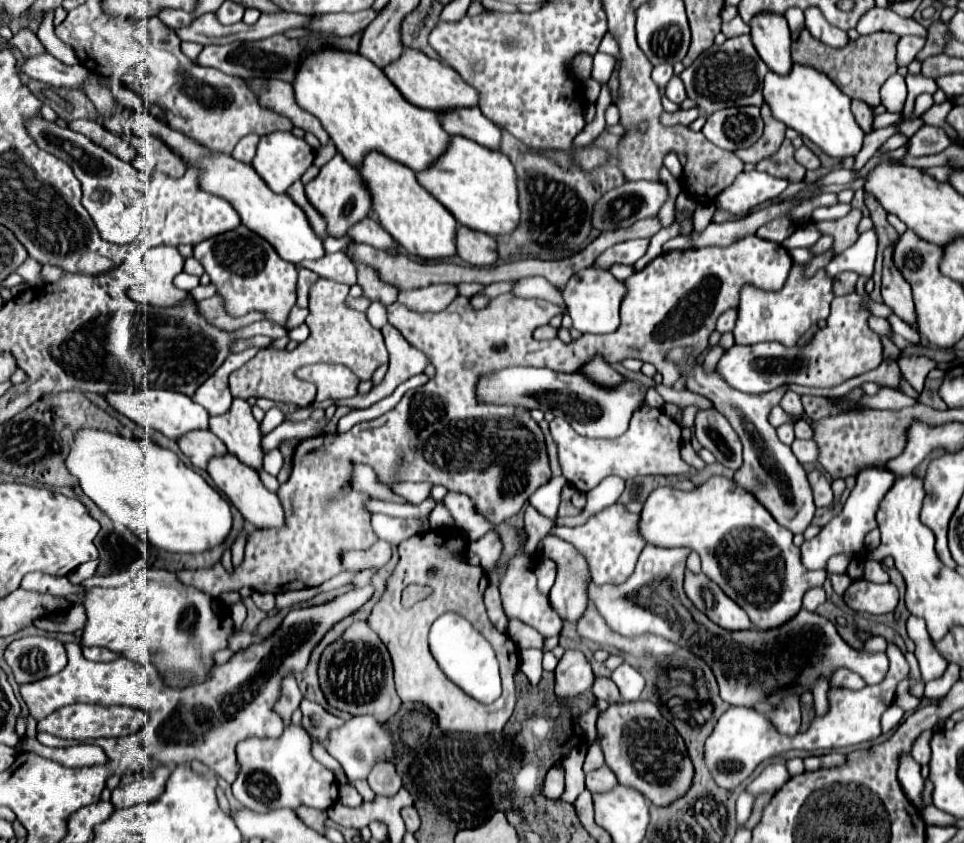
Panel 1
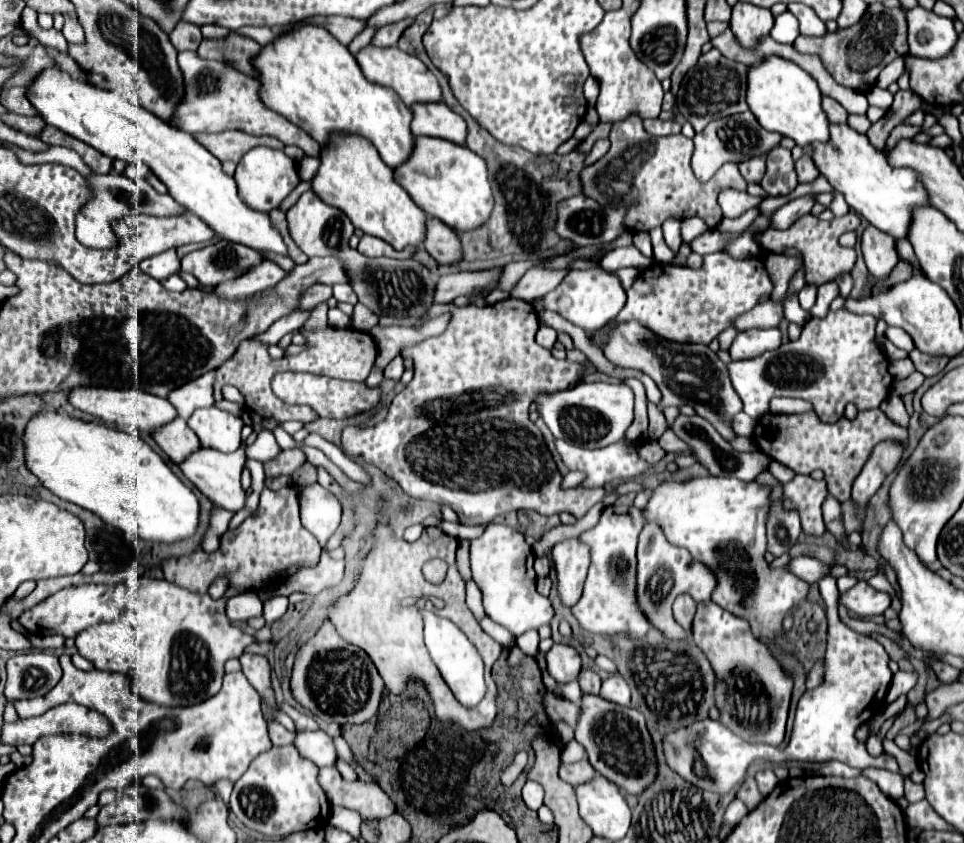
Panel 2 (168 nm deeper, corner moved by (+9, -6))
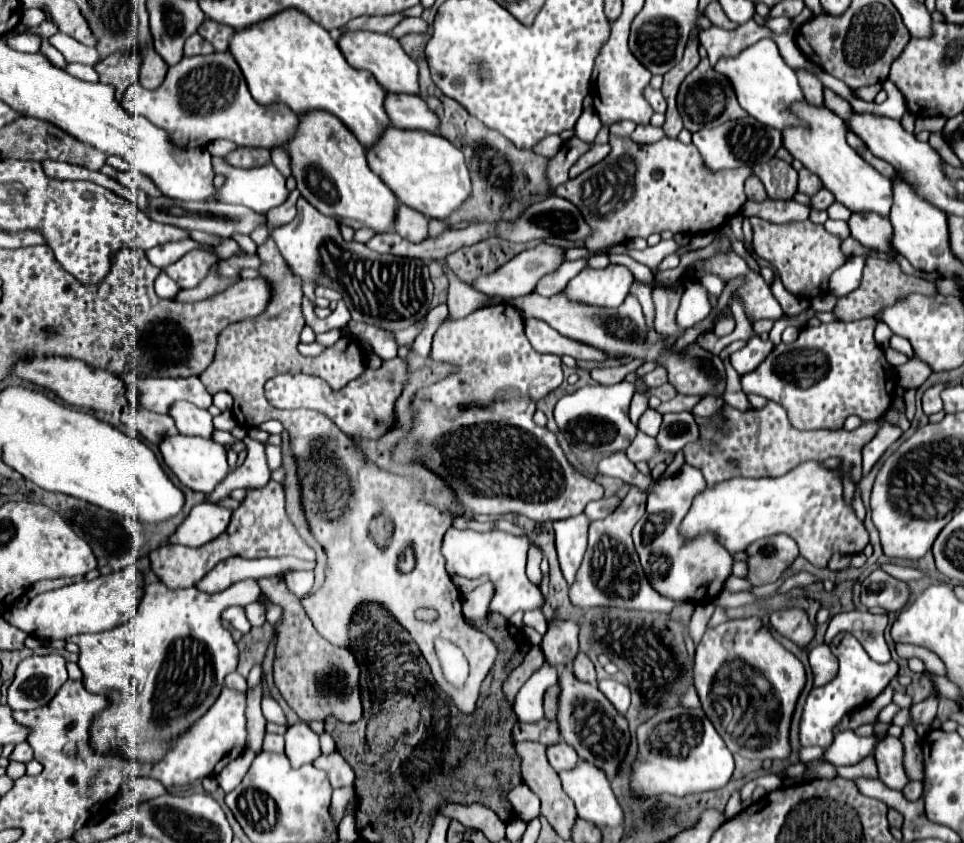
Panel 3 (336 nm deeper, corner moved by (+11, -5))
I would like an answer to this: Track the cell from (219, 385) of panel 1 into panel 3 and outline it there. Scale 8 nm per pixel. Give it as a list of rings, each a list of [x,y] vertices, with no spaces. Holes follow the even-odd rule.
[[[130,372],[124,376],[124,382],[128,388],[130,400],[158,414],[168,414],[170,406],[178,400],[192,402],[198,408],[212,406],[212,396],[208,394],[208,390],[204,388],[198,376],[142,380],[136,376],[136,372]]]

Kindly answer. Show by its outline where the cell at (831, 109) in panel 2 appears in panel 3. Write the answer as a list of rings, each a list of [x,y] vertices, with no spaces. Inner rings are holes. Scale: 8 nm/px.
[[[796,72],[798,80],[802,84],[802,90],[806,92],[806,102],[812,106],[824,106],[824,86],[816,76],[806,76],[806,72]]]

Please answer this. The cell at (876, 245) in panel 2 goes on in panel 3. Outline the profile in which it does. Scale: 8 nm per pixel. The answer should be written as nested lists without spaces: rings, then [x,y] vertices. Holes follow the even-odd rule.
[[[852,214],[848,220],[850,234],[864,248],[870,248],[876,254],[892,254],[892,226],[882,216],[862,216]]]

